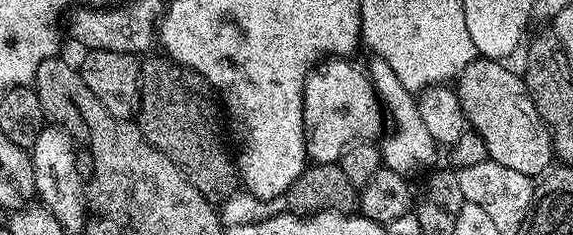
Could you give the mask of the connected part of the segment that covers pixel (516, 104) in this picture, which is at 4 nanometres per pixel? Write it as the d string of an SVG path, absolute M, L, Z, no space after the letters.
M478 57L462 69L455 80L455 90L459 105L463 105L465 122L483 137L492 162L530 177L544 176L555 159L553 135L543 117L539 117L539 109L531 101L524 78L505 66L509 65Z

